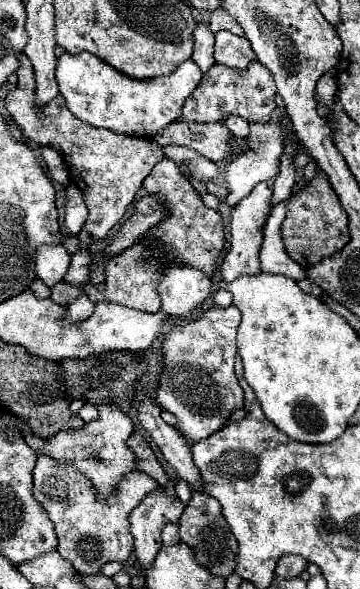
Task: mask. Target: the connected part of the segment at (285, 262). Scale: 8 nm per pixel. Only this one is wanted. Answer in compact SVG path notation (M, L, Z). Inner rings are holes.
M285 201L271 209L267 225L263 229L263 245L261 245L261 269L265 273L279 273L291 277L295 281L305 277L305 271L287 255L279 227L285 219Z

